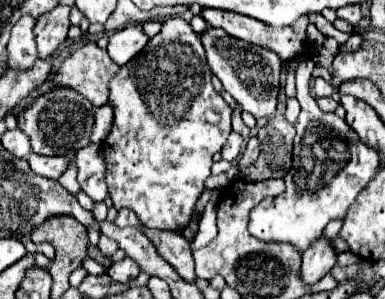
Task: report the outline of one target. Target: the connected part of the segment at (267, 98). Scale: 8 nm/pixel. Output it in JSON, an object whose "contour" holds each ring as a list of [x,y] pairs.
{"contour":[[[207,28],[201,34],[201,42],[207,52],[211,72],[221,80],[223,88],[235,98],[235,102],[255,118],[273,116],[279,94],[279,72],[281,72],[279,56],[273,50],[267,50],[265,46],[251,46],[249,42],[233,38],[221,28]]]}

